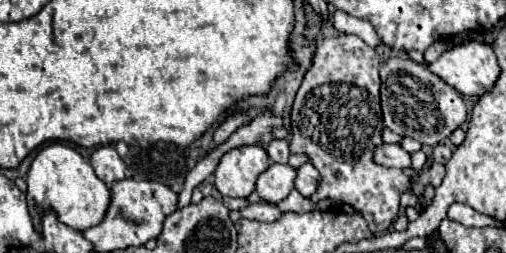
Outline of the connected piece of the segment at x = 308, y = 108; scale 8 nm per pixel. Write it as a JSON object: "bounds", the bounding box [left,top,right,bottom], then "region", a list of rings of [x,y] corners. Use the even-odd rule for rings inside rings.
{"bounds":[290,34,446,234],"region":[[[336,34],[330,38],[320,38],[312,66],[304,74],[292,106],[290,140],[292,154],[306,152],[322,176],[318,192],[312,196],[312,200],[320,202],[330,198],[332,202],[354,206],[368,222],[372,234],[382,234],[392,226],[402,193],[411,190],[421,197],[426,185],[431,183],[438,187],[446,173],[445,166],[433,162],[431,168],[416,178],[409,178],[398,168],[386,168],[372,162],[376,146],[382,144],[380,130],[384,128],[378,64],[378,52],[364,44],[358,36]]]}

